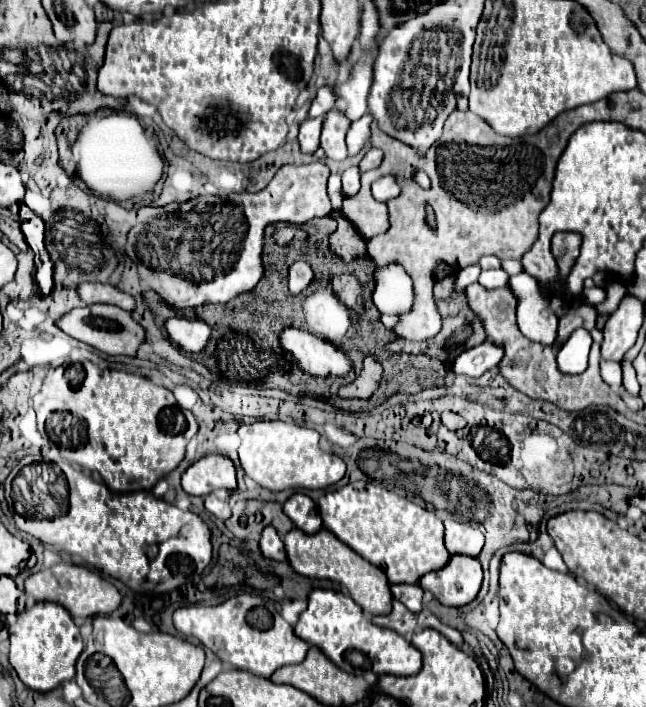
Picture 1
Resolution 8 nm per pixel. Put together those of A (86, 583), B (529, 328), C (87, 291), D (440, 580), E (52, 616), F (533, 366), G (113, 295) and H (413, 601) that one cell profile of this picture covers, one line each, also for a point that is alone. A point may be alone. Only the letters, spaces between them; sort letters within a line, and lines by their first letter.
A
B
C G
D
E
F
H

